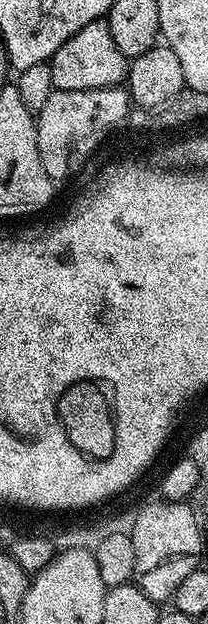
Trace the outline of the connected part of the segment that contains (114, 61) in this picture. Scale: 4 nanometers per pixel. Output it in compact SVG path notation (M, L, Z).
M103 18L88 22L84 30L76 30L60 50L49 61L52 82L60 90L96 90L116 88L126 79L128 58L120 54L120 46L112 39L109 19Z

